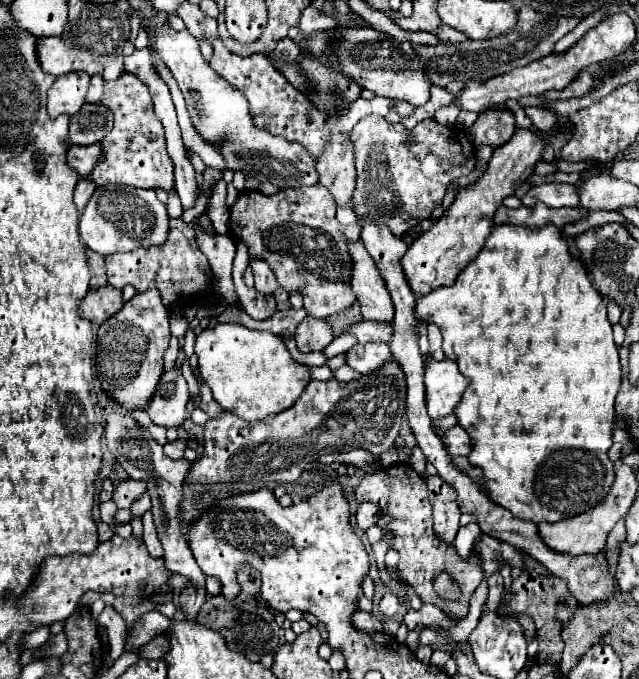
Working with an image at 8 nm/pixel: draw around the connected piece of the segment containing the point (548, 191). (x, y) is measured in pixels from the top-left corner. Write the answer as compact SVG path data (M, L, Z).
M540 184L532 186L524 198L524 206L534 206L536 202L544 202L550 208L564 208L564 206L578 206L578 192L572 184Z

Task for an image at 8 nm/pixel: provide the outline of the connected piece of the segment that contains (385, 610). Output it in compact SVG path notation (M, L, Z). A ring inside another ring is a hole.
M386 594L386 596L380 600L380 604L378 604L378 612L384 614L384 616L396 614L398 608L400 608L400 600L398 600L398 596L394 596L394 594Z

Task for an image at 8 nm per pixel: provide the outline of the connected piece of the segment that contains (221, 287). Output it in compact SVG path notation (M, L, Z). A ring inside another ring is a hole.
M196 226L196 244L210 262L218 292L230 304L236 304L238 296L236 296L234 284L232 284L232 260L234 260L234 254L236 254L234 240L226 234L214 234L214 232L210 234L202 228L198 230L198 226Z

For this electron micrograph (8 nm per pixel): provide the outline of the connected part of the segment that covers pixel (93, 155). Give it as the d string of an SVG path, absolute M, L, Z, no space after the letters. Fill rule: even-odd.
M90 144L90 146L70 146L68 150L68 166L74 168L80 176L90 174L94 168L94 162L100 158L100 144Z

